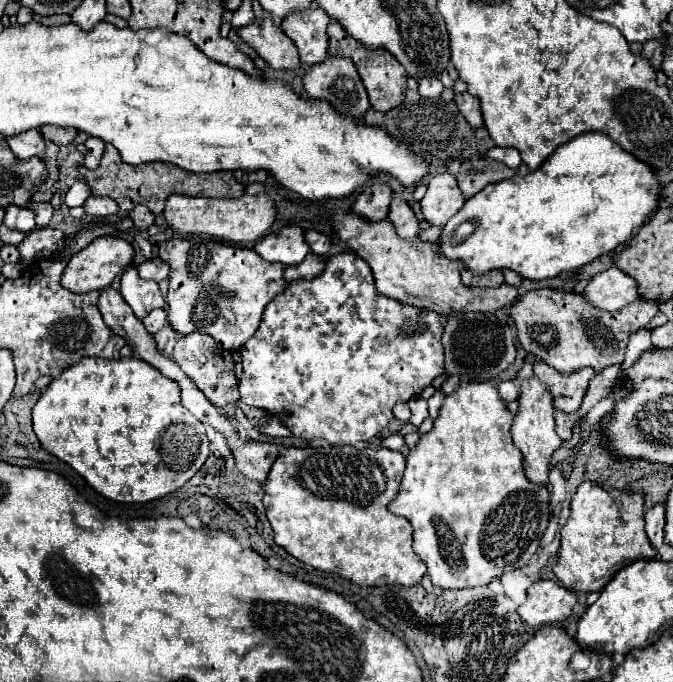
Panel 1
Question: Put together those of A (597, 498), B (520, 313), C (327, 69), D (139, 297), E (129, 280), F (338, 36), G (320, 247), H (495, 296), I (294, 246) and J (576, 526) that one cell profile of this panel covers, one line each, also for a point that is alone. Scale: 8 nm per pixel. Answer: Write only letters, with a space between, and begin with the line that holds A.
A J
B
C
D E
F
G
H
I

